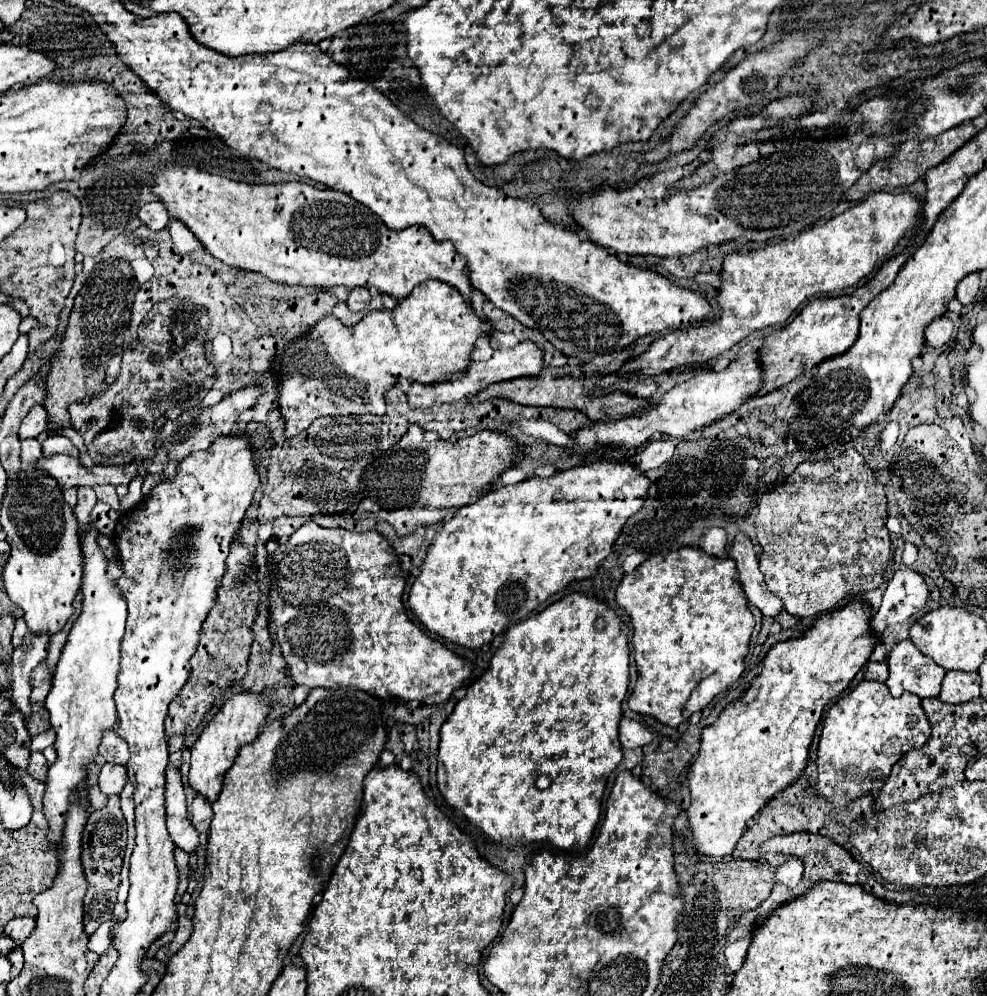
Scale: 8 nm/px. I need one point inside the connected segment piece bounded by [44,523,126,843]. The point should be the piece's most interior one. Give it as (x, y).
(80, 703)

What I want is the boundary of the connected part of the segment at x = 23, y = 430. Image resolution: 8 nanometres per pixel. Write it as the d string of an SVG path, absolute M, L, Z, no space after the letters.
M42 403L34 405L28 415L24 417L22 425L20 425L20 439L26 439L26 437L38 437L44 429L46 429L46 411L42 407Z

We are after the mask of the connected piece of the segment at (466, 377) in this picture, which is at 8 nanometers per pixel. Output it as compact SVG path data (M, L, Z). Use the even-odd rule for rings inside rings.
M520 341L516 347L510 349L496 349L494 355L488 361L478 361L478 363L470 363L466 371L462 371L458 377L454 377L452 381L442 381L442 383L432 383L432 385L422 385L422 383L412 383L408 395L408 403L412 407L432 407L438 403L452 403L452 401L460 401L464 397L472 397L478 391L482 391L484 387L498 383L498 381L508 381L508 379L518 379L524 375L538 375L544 369L544 353L542 349L534 343L534 341Z

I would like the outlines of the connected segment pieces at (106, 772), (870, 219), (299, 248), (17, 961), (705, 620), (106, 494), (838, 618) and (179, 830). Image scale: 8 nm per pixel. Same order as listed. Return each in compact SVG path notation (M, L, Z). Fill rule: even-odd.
M104 763L100 777L98 777L98 785L102 789L104 795L120 795L120 791L124 789L128 777L126 777L126 767L124 765L114 765L114 763Z
M874 193L868 199L864 199L862 203L856 203L854 207L846 209L844 213L832 217L824 225L814 225L808 231L802 231L800 235L796 235L792 239L786 239L786 241L780 241L774 245L766 245L762 249L748 251L748 253L726 255L724 265L722 265L722 273L720 273L722 285L720 285L720 293L718 293L718 303L722 309L720 319L708 327L698 327L698 329L690 329L690 331L672 331L672 333L656 339L648 347L648 351L644 351L636 359L630 359L616 373L619 380L624 376L624 373L636 373L636 375L648 377L648 375L660 375L664 371L684 367L684 365L706 363L708 359L716 357L718 353L740 343L750 333L764 329L768 325L784 323L796 311L796 307L800 307L800 303L804 303L806 297L812 297L816 293L834 293L834 291L842 291L846 287L854 287L860 279L868 277L874 271L874 265L882 257L888 257L892 253L896 243L910 229L918 227L920 213L922 213L922 205L912 193L898 193L898 195Z
M160 165L154 173L152 193L166 205L170 217L182 221L206 247L210 255L222 263L246 271L256 271L276 283L304 285L304 287L366 287L378 293L404 299L416 285L438 279L460 291L466 303L472 303L472 283L466 271L466 259L456 253L450 241L436 241L428 229L420 225L392 231L384 223L378 225L378 215L352 199L350 195L334 189L318 189L308 183L276 183L276 185L248 185L230 181L220 175L200 171L196 167Z
M16 945L16 949L8 955L8 959L10 959L10 963L12 963L12 973L18 975L18 973L22 971L22 965L24 965L24 957L22 957L20 945Z
M682 547L682 549L670 551L666 555L662 555L662 553L652 555L642 565L638 565L634 569L634 573L624 575L624 579L620 581L620 585L616 589L616 603L622 609L628 611L632 627L634 627L632 645L634 645L634 661L636 661L636 667L638 667L638 681L634 685L634 691L632 691L630 699L628 699L628 705L630 705L632 711L642 713L642 715L650 715L650 717L658 719L664 725L678 727L682 721L690 719L692 713L702 711L718 693L726 691L742 675L742 671L744 671L744 657L748 653L748 643L750 643L750 633L754 629L754 617L752 617L752 613L748 609L748 601L744 597L744 591L742 591L740 583L736 581L736 563L734 563L734 559L712 557L712 555L704 553L700 547Z
M109 484L96 485L93 489L96 491L96 495L98 495L98 499L100 499L102 503L107 503L111 509L118 511L118 513L121 512L119 497L117 496L115 486Z
M850 603L844 609L822 615L806 635L776 643L764 657L762 673L750 685L746 695L730 703L712 725L702 729L700 751L686 775L692 797L686 813L694 837L692 843L698 855L722 859L732 855L746 829L746 821L752 819L778 791L786 789L802 775L808 763L808 747L824 707L850 685L876 645L870 631L870 619L872 613L868 603Z
M172 765L166 769L166 825L176 847L194 855L198 849L198 831L188 819L180 771Z

